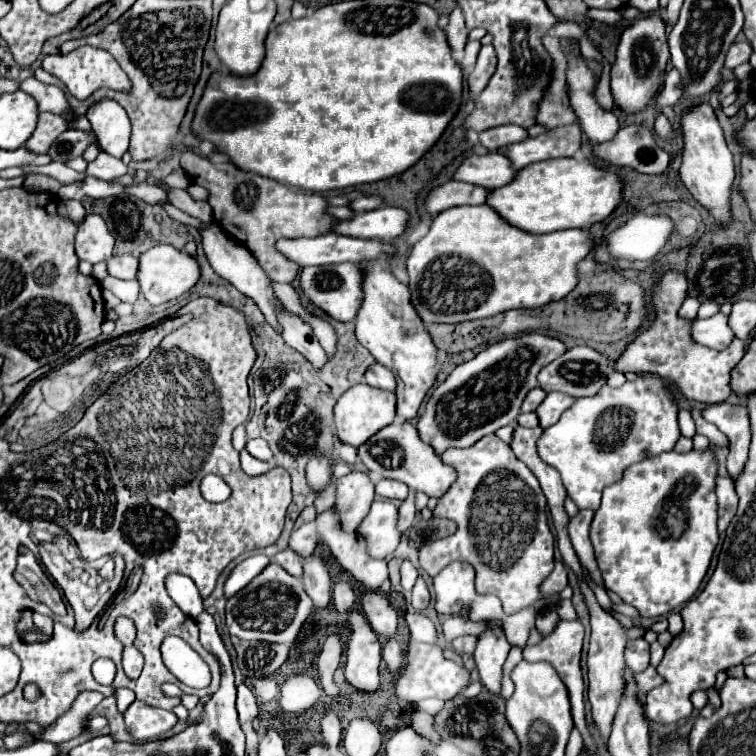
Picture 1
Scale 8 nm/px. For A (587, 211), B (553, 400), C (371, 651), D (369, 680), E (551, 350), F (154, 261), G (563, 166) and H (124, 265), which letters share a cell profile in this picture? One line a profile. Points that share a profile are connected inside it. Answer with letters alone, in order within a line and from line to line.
A G
B
C D
E
F
H

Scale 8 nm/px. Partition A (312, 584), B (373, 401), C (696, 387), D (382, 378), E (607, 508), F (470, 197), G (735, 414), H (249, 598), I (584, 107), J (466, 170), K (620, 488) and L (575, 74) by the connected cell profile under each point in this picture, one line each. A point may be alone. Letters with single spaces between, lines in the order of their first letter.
A
B
C
D
E K
F
G
H
I L
J

